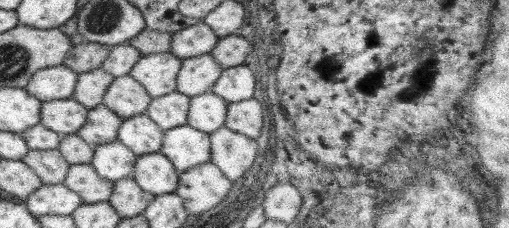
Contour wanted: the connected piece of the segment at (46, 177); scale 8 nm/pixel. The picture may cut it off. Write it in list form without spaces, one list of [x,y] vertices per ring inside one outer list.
[[[31,149],[21,160],[35,171],[43,184],[63,183],[67,176],[69,163],[58,149],[46,151]]]

